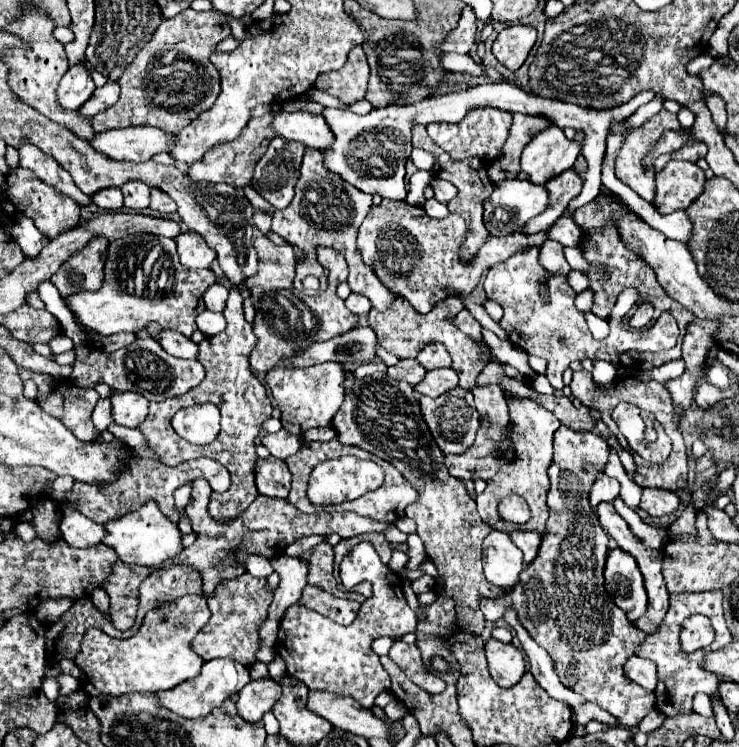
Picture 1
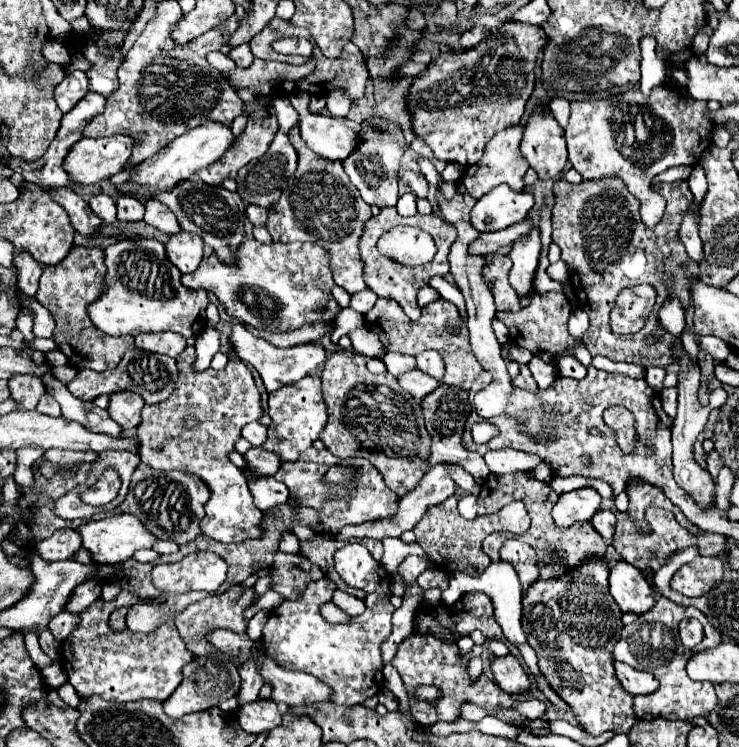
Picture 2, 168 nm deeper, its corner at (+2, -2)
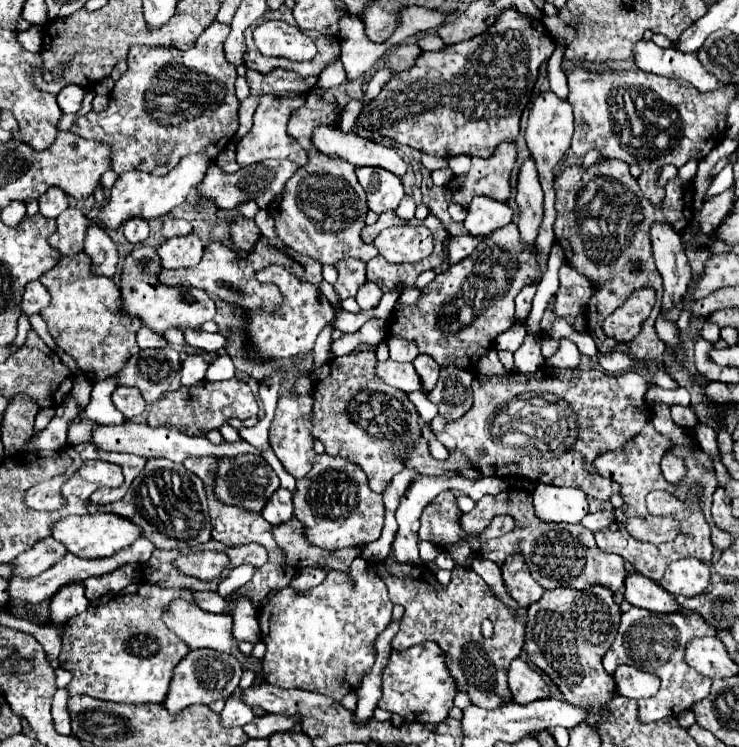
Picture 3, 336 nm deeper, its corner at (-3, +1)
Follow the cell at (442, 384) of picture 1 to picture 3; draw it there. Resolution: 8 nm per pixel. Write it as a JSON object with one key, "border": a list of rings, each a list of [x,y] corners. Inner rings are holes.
{"border":[[[386,360],[386,362],[378,364],[376,374],[380,374],[380,378],[384,382],[388,382],[390,386],[400,388],[404,392],[424,390],[420,374],[416,374],[416,368],[412,364],[400,364],[394,360]]]}

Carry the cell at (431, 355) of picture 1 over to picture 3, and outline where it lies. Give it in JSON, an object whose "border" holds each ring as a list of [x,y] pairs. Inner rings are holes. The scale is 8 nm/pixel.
{"border":[[[420,354],[412,364],[414,364],[416,372],[420,374],[420,378],[424,382],[424,392],[430,392],[436,386],[436,382],[438,382],[440,364],[432,356],[428,356],[428,354]]]}

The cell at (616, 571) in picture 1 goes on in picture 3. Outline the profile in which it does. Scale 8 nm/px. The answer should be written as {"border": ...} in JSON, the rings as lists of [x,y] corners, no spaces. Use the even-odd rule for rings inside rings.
{"border":[[[632,572],[624,580],[624,600],[630,602],[632,606],[656,612],[656,614],[666,614],[672,610],[680,610],[676,600],[654,580],[648,580],[640,572]]]}

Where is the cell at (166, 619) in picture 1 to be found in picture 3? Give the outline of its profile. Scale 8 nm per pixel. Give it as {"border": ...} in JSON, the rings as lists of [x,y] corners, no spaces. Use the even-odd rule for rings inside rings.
{"border":[[[132,582],[120,592],[104,594],[88,604],[88,608],[76,616],[72,616],[62,634],[62,652],[58,656],[60,666],[72,672],[72,682],[66,686],[70,696],[92,696],[110,702],[128,702],[128,704],[144,704],[144,702],[164,702],[168,696],[168,688],[174,676],[174,668],[178,662],[190,652],[186,642],[182,642],[176,634],[172,634],[166,624],[162,622],[164,610],[174,600],[188,600],[194,602],[190,590],[168,590],[148,584]]]}

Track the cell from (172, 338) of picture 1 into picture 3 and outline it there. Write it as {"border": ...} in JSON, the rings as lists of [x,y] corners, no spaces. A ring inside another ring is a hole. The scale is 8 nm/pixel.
{"border":[[[146,326],[140,328],[140,332],[136,334],[136,340],[138,340],[138,346],[140,346],[142,350],[146,350],[146,348],[166,348],[166,346],[168,346],[168,342],[166,342],[164,336],[148,330]]]}

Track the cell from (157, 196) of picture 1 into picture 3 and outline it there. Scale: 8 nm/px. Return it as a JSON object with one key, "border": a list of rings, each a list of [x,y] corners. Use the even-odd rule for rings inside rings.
{"border":[[[168,218],[168,220],[164,220],[164,224],[162,224],[162,236],[164,236],[164,238],[184,236],[184,234],[190,234],[190,232],[192,232],[190,222],[186,222],[186,220],[182,220],[182,218]]]}

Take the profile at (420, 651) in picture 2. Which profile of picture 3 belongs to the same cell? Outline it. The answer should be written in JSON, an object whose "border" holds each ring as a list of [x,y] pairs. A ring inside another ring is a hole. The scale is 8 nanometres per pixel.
{"border":[[[420,642],[404,652],[392,652],[390,654],[390,662],[384,668],[384,676],[382,676],[382,698],[378,702],[378,708],[388,710],[388,712],[396,712],[400,714],[406,722],[412,722],[412,716],[416,722],[422,724],[440,724],[448,718],[448,712],[454,706],[454,696],[456,696],[456,682],[446,666],[446,654],[444,650],[436,644],[436,642]]]}

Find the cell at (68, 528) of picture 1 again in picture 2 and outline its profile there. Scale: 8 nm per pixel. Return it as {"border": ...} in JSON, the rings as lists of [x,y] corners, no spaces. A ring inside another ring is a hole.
{"border":[[[73,529],[55,531],[51,537],[37,541],[35,551],[45,561],[65,561],[71,559],[75,551],[81,549],[81,537]]]}

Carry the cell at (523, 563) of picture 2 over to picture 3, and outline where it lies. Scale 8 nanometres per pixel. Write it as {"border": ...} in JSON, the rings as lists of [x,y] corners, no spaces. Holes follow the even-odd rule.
{"border":[[[510,554],[502,566],[502,578],[508,586],[508,592],[516,602],[528,608],[532,602],[540,600],[544,588],[530,576],[528,564],[522,554]]]}

